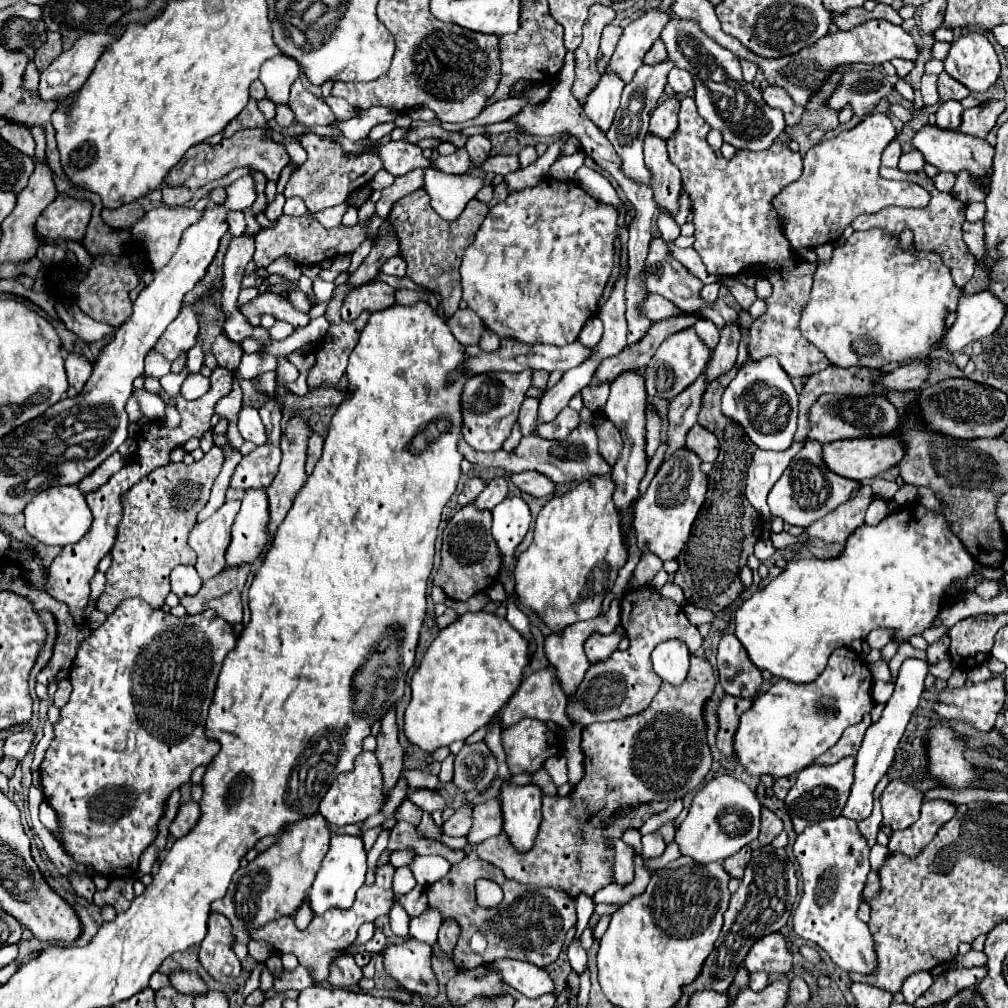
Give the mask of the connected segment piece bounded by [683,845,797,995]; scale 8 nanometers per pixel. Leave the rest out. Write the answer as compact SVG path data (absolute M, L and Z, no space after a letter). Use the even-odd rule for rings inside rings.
M773 845L757 847L753 851L753 859L745 869L745 877L741 879L739 889L731 895L729 909L725 911L723 931L721 937L717 939L717 945L713 947L713 953L709 953L709 957L705 959L705 965L701 973L695 977L695 981L683 987L683 993L685 995L693 995L697 991L727 993L751 945L757 939L785 927L787 919L791 917L795 897L797 897L797 869L791 863L787 851L775 849Z

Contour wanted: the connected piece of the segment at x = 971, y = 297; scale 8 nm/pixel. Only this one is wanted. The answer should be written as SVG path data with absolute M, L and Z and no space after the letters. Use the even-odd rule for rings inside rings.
M961 291L957 319L937 341L935 349L945 349L949 353L961 351L965 345L995 333L1001 325L1007 307L991 295L991 291L967 293Z

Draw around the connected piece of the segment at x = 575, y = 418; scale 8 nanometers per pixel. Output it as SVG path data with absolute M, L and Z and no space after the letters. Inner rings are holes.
M565 407L553 421L543 423L543 427L537 427L535 435L545 439L565 439L575 425L579 425L579 413L571 407Z

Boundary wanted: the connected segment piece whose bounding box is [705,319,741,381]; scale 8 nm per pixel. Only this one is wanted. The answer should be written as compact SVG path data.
M737 319L727 321L725 327L721 329L721 337L719 337L719 343L713 351L713 357L705 369L709 381L713 381L715 377L719 377L721 373L725 373L727 369L731 369L735 365L739 339L741 339L741 329L737 325Z

